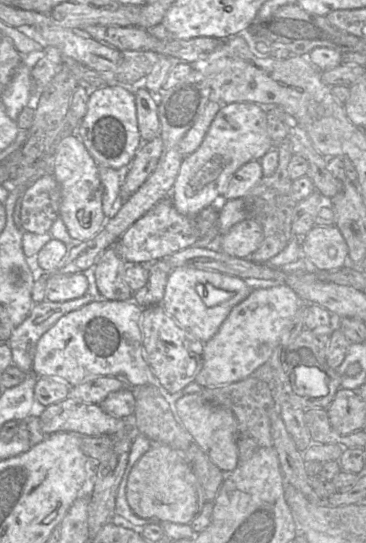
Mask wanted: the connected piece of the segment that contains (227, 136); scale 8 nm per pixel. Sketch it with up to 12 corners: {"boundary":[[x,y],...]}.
{"boundary":[[221,104],[170,199],[195,216],[274,145],[267,111]]}

